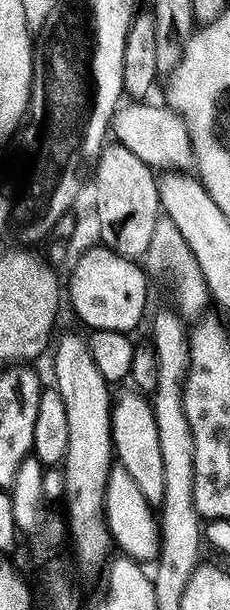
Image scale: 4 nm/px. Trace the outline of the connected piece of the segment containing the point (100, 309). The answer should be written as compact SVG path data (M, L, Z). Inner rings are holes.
M103 243L94 246L82 254L77 266L66 277L66 301L72 304L76 317L82 324L88 325L89 330L101 329L102 331L118 331L131 334L132 329L140 325L144 317L144 308L148 305L148 287L150 280L131 257L123 257L110 250Z

